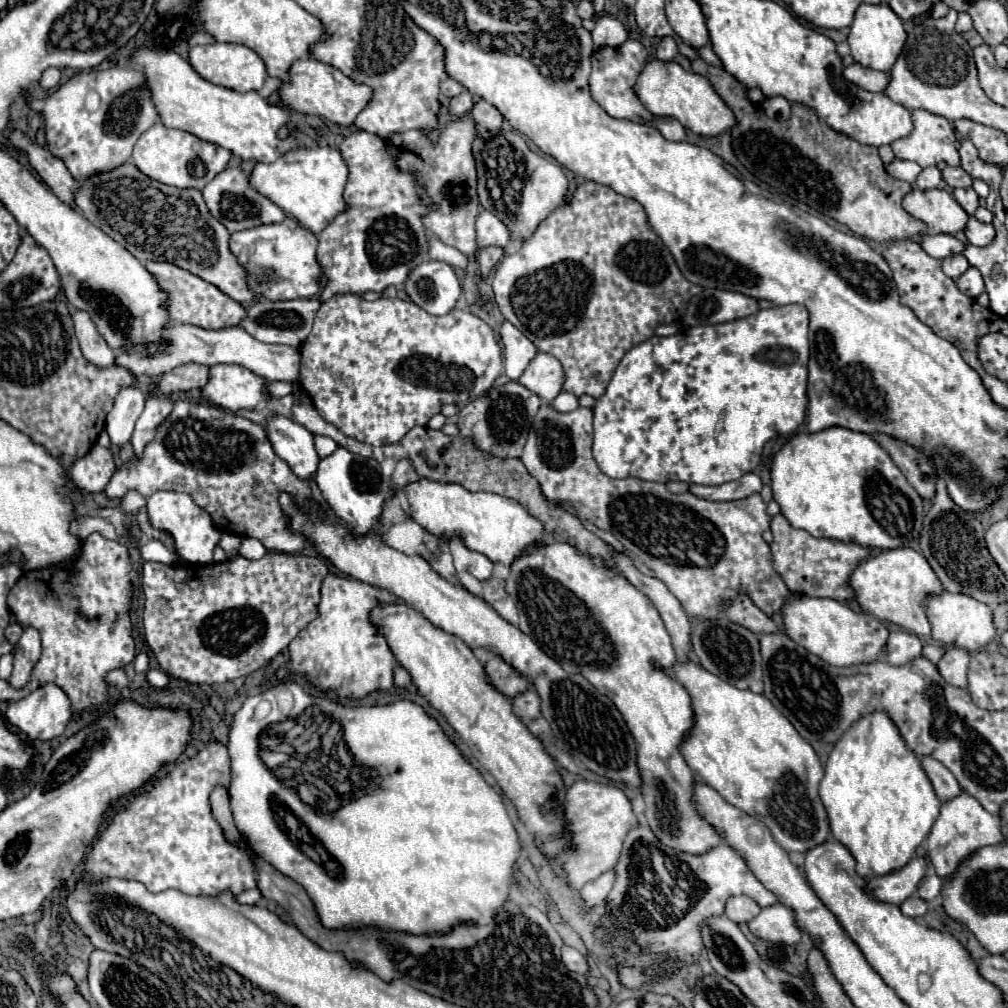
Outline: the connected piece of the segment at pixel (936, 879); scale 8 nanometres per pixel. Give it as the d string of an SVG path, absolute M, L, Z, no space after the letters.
M929 875L925 877L921 883L919 883L919 889L917 889L917 895L925 901L933 901L939 893L941 893L941 885L943 885L943 879L939 875Z

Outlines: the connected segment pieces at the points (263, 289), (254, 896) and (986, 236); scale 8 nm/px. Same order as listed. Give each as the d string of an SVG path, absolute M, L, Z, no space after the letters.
M291 217L279 225L259 225L255 229L233 233L229 249L243 269L247 269L247 281L261 299L299 299L313 297L319 291L321 269L315 259L317 237Z
M255 887L255 889L249 889L249 891L243 891L239 897L237 897L237 901L239 903L247 903L247 905L255 905L255 903L259 903L263 899L263 895L261 895L261 891Z
M973 215L969 217L969 221L967 221L963 233L965 233L967 241L969 241L971 245L977 245L977 247L989 245L991 239L995 237L995 229L993 229L993 225L981 223L981 221L977 221Z

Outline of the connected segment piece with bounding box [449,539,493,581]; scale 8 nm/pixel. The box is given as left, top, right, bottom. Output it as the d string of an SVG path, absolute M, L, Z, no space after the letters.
M451 539L449 541L449 547L451 547L451 555L453 555L453 561L455 561L455 569L457 573L461 571L467 571L471 573L475 579L479 581L487 581L493 573L493 563L477 553L477 551L469 551L461 539Z

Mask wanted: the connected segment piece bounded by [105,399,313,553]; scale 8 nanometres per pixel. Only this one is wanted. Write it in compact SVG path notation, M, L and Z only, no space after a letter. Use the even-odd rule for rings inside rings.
M175 401L171 417L159 425L141 461L129 461L125 469L117 469L105 493L109 499L121 499L129 489L139 491L143 497L161 489L187 493L211 515L219 531L255 537L267 551L299 553L307 545L303 535L287 529L287 521L277 503L279 491L287 491L297 503L311 507L307 483L295 477L287 463L273 453L263 425L207 403ZM241 473L251 473L251 487Z

